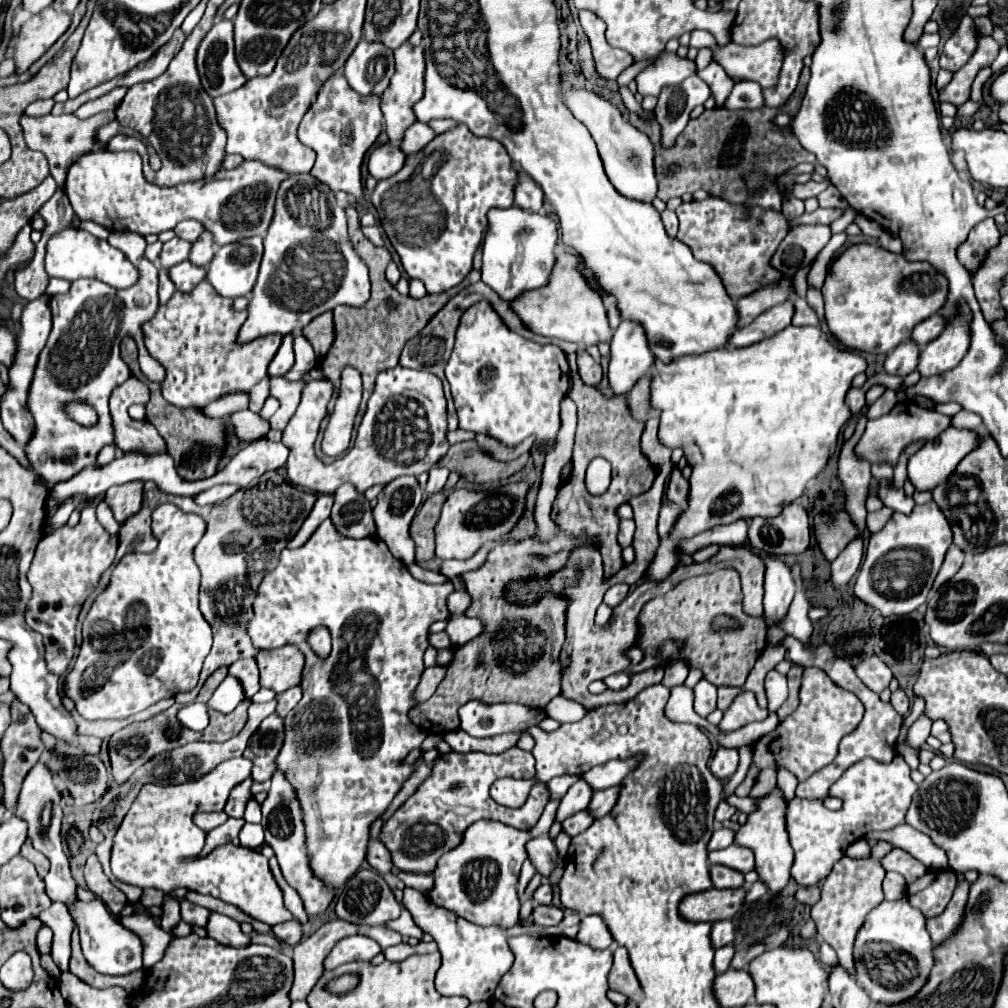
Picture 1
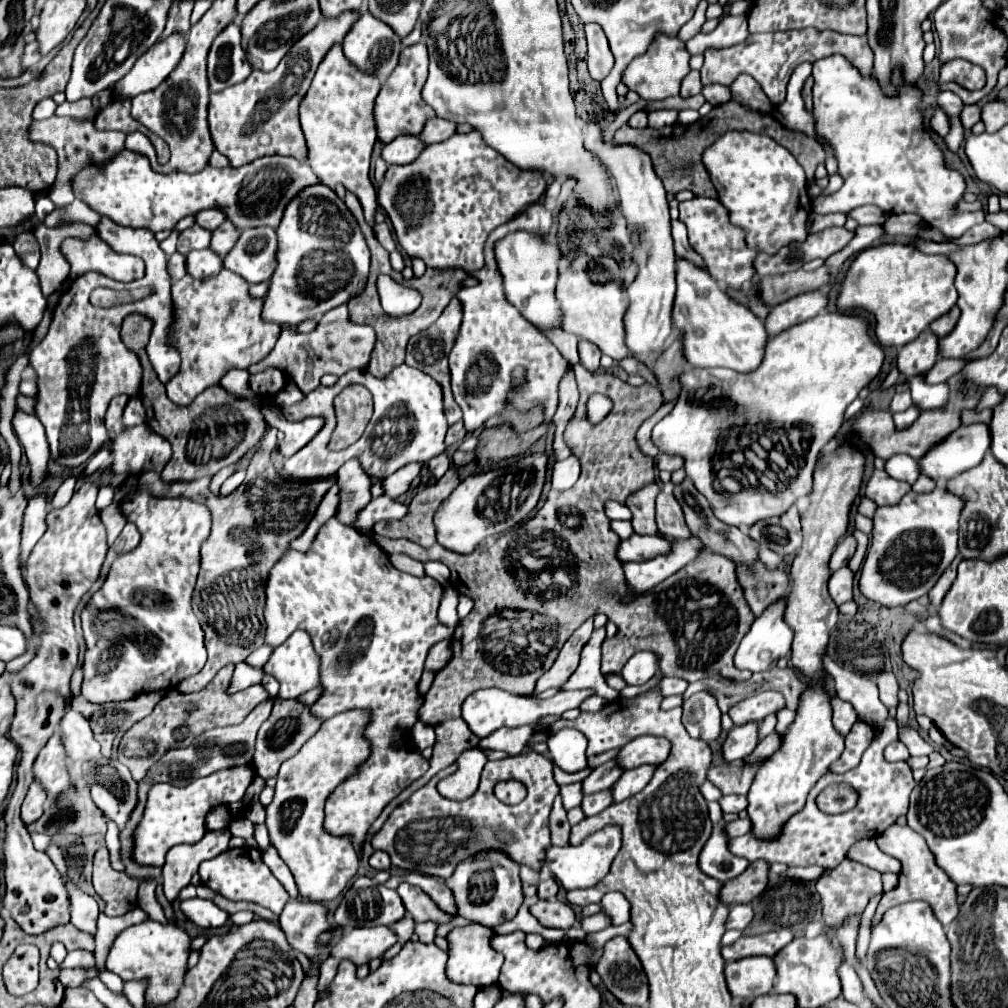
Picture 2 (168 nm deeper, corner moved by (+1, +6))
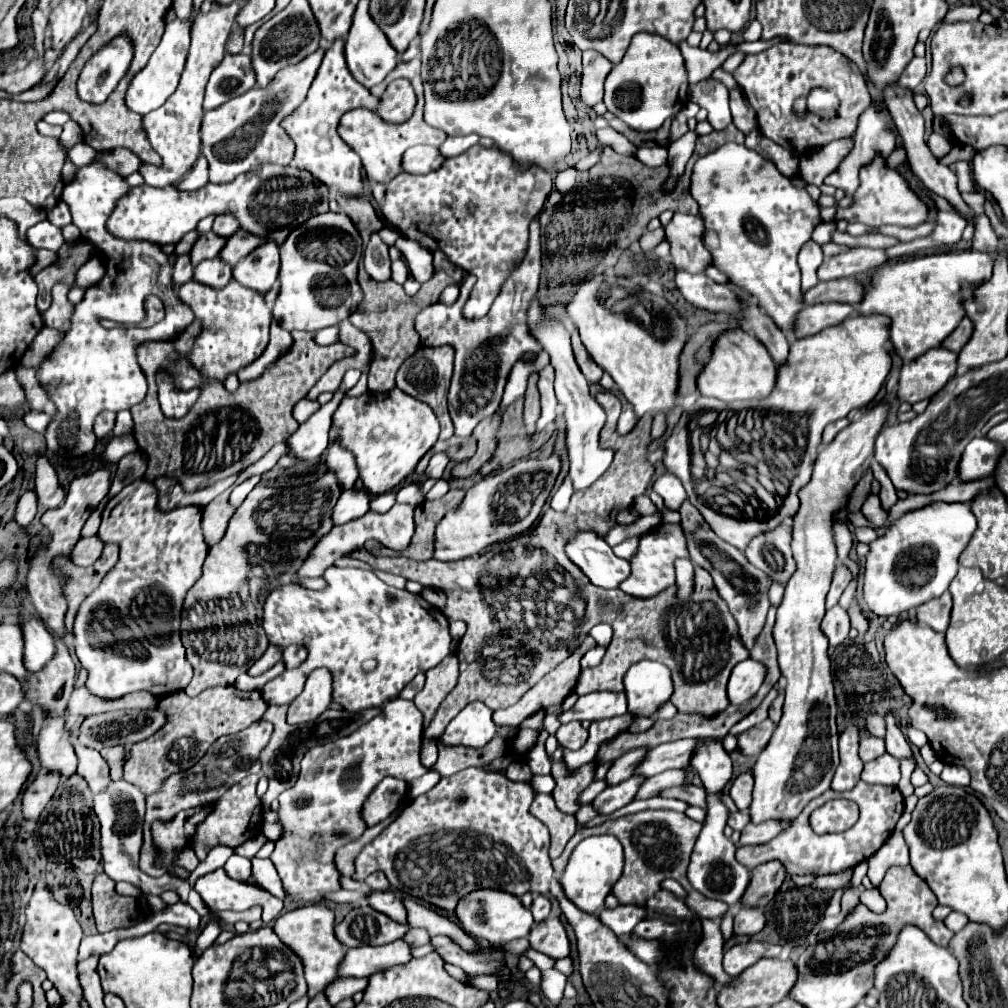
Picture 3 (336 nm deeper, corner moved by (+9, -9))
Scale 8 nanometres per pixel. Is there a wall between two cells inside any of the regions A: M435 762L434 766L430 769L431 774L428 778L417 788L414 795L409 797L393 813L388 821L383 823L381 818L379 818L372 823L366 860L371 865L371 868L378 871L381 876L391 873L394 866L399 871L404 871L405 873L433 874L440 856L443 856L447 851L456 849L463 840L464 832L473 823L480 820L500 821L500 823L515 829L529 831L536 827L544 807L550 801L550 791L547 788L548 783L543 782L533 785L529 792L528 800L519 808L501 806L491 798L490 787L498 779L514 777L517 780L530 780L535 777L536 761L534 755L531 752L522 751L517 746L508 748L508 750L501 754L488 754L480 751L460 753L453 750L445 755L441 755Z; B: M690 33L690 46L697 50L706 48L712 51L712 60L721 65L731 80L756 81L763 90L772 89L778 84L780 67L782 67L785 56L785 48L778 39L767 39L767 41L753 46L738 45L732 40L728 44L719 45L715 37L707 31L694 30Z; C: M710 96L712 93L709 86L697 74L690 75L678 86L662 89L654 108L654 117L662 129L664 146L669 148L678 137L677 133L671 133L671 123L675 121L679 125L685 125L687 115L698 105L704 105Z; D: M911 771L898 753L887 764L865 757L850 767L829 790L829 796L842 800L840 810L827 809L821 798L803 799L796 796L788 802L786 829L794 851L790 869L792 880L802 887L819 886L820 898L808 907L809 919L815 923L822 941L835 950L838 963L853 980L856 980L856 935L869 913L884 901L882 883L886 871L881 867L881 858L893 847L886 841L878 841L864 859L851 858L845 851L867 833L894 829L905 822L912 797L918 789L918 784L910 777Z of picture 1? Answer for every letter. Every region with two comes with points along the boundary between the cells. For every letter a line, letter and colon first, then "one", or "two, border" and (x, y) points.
A: two, border (384, 823), (377, 837), (388, 851), (393, 866)
B: one
C: one
D: two, border (845, 855), (831, 868), (828, 875), (819, 885)

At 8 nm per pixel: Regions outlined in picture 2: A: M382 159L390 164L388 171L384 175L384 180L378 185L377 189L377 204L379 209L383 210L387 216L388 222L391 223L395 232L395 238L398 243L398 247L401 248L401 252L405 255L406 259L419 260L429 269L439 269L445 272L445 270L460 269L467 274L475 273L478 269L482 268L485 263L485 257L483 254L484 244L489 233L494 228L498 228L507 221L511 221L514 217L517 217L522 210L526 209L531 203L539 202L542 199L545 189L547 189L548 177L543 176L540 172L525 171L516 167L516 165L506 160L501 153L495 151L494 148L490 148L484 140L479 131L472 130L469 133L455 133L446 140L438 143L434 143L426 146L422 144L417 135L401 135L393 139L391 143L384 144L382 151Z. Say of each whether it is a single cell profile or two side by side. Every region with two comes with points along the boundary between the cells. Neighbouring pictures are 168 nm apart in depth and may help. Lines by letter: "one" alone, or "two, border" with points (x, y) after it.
A: two, border (427, 146), (410, 162), (390, 164)

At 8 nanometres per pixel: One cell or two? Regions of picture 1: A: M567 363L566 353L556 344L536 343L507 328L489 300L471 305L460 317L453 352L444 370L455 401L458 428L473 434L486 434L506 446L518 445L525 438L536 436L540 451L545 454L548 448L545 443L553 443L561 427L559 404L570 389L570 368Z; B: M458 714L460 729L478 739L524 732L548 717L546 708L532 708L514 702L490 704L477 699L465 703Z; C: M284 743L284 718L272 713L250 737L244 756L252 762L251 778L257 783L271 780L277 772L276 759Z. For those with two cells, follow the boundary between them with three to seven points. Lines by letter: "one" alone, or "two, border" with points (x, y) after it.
A: one
B: one
C: one

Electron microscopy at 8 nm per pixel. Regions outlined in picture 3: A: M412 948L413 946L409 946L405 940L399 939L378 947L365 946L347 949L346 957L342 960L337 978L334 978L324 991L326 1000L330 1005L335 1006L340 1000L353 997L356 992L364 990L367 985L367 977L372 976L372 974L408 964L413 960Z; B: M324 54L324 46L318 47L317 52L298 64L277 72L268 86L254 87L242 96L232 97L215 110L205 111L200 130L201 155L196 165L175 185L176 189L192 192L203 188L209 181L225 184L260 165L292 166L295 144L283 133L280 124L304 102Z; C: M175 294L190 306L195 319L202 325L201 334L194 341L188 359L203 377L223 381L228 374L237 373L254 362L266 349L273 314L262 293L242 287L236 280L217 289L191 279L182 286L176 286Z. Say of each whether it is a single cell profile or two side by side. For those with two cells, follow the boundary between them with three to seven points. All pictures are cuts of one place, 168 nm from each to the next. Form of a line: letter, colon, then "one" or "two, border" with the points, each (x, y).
A: two, border (337, 977), (346, 975), (366, 978)
B: two, border (201, 155), (207, 162), (209, 180)
C: one

